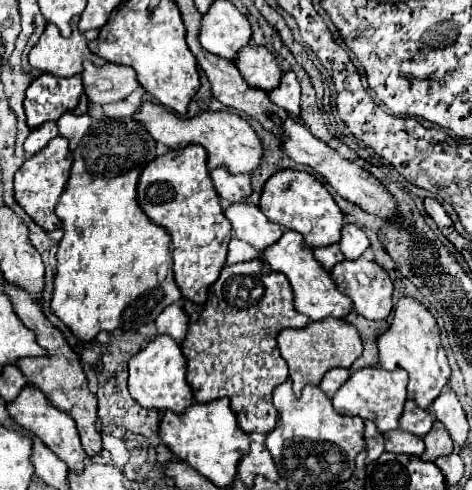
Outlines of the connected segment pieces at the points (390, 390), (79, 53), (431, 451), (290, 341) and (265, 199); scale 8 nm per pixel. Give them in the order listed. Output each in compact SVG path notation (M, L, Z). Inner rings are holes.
M380 366L376 368L364 368L354 372L342 386L340 390L334 394L332 402L334 402L334 410L344 414L344 416L360 416L364 420L372 420L366 422L366 430L364 430L364 440L366 440L366 460L372 462L376 458L380 458L380 454L384 452L384 438L382 434L388 430L398 428L398 420L406 402L406 384L408 384L408 372L404 370L382 370Z
M72 18L70 38L60 36L56 26L46 24L46 30L42 32L38 44L28 54L30 66L38 68L40 72L48 72L60 78L80 74L84 60L92 60L94 64L102 66L104 60L94 56L88 50L88 42L98 36L98 30L80 32L76 24L78 24L78 18Z
M438 420L434 422L432 430L424 436L424 444L426 444L426 450L420 458L426 462L434 462L440 456L448 456L454 450L454 442L452 442L446 426Z
M326 318L318 322L310 322L298 330L282 330L278 334L278 348L290 368L290 378L294 384L294 394L300 396L300 390L306 384L318 384L322 376L336 366L350 368L352 362L362 354L362 340L358 330L342 318Z
M280 170L268 178L264 184L264 190L260 194L260 210L268 216L270 222L276 222L288 230L296 230L304 236L304 242L308 248L316 248L314 258L330 270L334 264L344 260L344 254L340 252L338 242L340 240L340 228L342 228L342 212L336 206L334 198L330 192L324 188L324 184L314 178L308 172L298 172L298 170ZM332 244L332 246L328 246ZM324 246L324 248L318 248Z

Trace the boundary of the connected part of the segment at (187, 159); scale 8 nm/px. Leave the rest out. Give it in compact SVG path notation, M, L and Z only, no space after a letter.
M192 144L184 150L168 150L156 156L144 168L136 194L144 214L154 224L166 228L172 238L172 270L182 296L194 304L206 302L208 286L220 276L232 238L232 226L224 216L220 198L206 170L206 150Z

